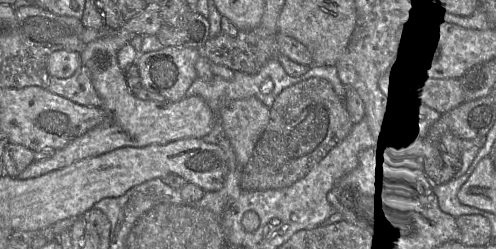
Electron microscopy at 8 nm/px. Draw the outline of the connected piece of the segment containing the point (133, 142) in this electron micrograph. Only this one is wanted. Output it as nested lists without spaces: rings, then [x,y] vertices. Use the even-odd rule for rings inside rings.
[[[121,27],[113,34],[87,43],[80,53],[82,66],[89,69],[92,84],[99,95],[104,111],[103,121],[83,135],[55,150],[50,158],[32,162],[17,178],[25,180],[67,167],[81,159],[99,156],[121,147],[144,147],[166,144],[184,138],[203,138],[212,130],[216,115],[199,96],[184,97],[178,101],[141,100],[128,88],[124,73],[117,61],[117,52],[133,39],[135,34]]]

